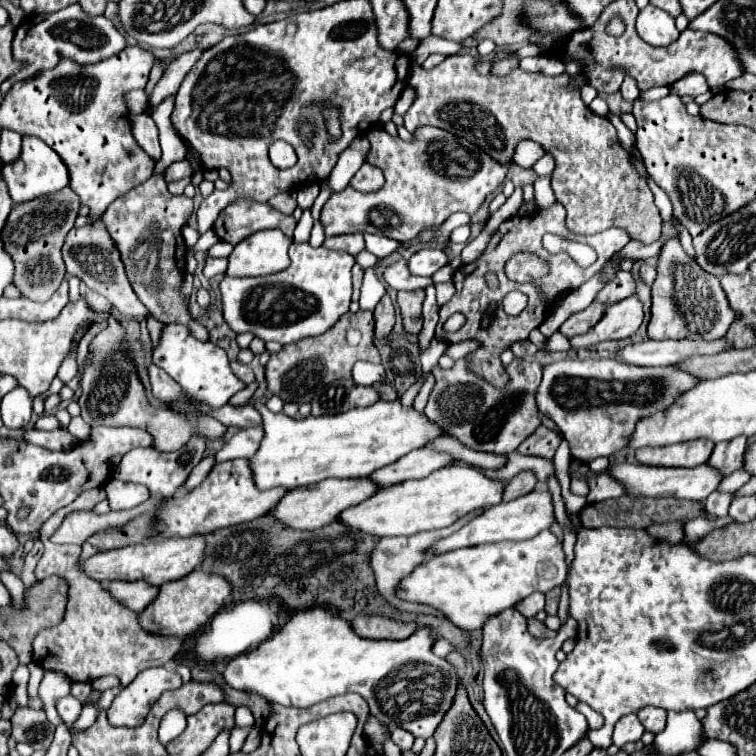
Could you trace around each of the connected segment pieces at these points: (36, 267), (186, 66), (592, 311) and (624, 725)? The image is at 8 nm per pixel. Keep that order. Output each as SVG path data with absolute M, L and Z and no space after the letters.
M70 187L60 191L60 195L48 195L48 199L34 199L32 203L22 203L20 207L12 209L8 223L2 231L2 239L6 251L10 251L16 265L14 285L20 289L24 297L32 301L50 299L52 293L64 281L66 271L60 251L66 233L74 227L78 209L80 201Z
M196 47L194 51L188 51L188 53L182 53L182 55L176 57L176 61L164 71L162 79L160 79L158 85L154 87L154 93L152 93L152 97L150 97L150 111L152 111L162 99L166 99L168 95L172 95L172 93L178 91L182 79L184 79L186 73L192 69L192 65L200 59L202 53L204 53L204 49L202 49L202 47Z
M594 301L588 309L578 311L578 313L572 313L572 315L562 323L560 333L566 335L566 337L582 335L582 333L586 333L588 329L592 329L592 327L598 323L598 319L600 319L602 313L604 313L604 305Z
M630 713L630 715L624 715L618 719L614 733L612 733L612 743L622 747L628 741L638 741L642 737L642 733L644 733L644 727L642 727L638 715Z

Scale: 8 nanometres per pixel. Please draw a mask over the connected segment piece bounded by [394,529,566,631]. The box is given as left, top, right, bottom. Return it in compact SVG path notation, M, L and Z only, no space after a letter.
M540 531L526 541L502 541L448 551L420 563L408 573L396 591L396 597L410 603L424 603L438 609L450 623L462 631L480 629L488 615L514 607L530 593L548 593L566 579L566 561L562 543L548 531Z

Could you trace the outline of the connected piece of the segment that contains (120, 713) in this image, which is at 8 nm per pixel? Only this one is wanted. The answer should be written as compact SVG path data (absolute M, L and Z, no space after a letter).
M166 667L142 671L128 687L120 691L120 695L116 695L112 705L106 709L108 723L116 727L140 727L158 695L168 689L178 689L180 685L180 675Z

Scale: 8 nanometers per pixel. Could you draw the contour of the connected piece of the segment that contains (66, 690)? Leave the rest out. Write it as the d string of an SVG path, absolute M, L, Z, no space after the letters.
M44 671L44 679L38 687L38 697L44 703L42 709L44 709L46 717L54 725L62 723L62 719L56 711L56 699L62 699L66 695L70 695L70 679L64 673L58 673L58 671Z

